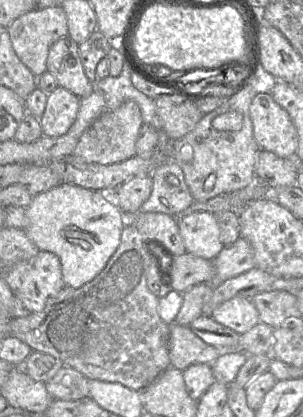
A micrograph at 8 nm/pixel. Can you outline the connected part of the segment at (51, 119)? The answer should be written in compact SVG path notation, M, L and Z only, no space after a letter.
M58 86L48 95L45 111L40 118L43 136L59 137L68 132L80 107L80 99Z

